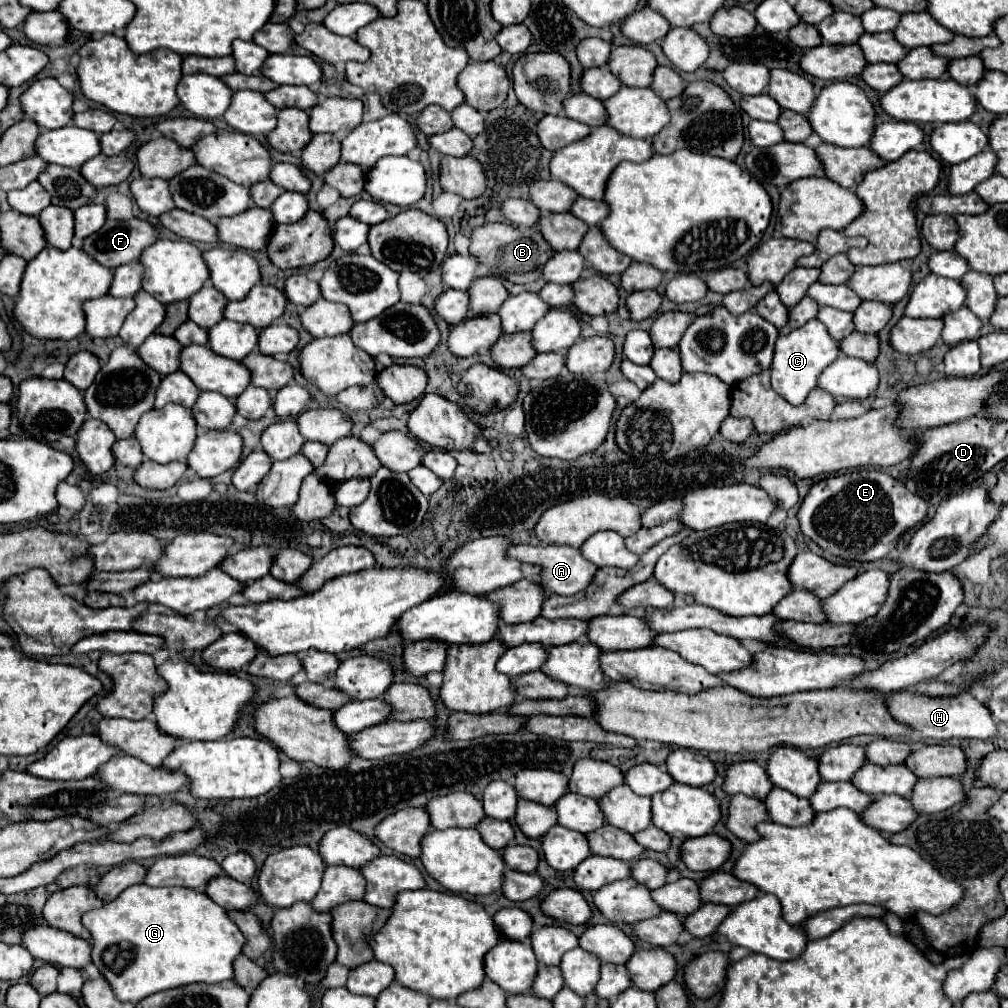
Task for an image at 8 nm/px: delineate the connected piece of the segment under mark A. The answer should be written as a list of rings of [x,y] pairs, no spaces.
[[[511,545],[507,549],[507,557],[515,559],[515,561],[523,561],[523,563],[531,563],[531,565],[539,565],[541,573],[539,573],[539,585],[549,591],[549,593],[557,593],[557,595],[575,595],[577,591],[585,589],[591,581],[593,575],[597,571],[597,567],[593,563],[589,563],[587,559],[583,559],[581,551],[575,547],[567,547],[567,545]]]

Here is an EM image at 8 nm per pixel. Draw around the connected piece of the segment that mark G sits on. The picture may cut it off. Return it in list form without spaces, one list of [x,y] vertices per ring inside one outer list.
[[[145,883],[141,885],[131,885],[127,887],[127,891],[123,891],[115,901],[111,903],[103,903],[103,907],[99,909],[93,909],[89,913],[83,915],[83,925],[91,931],[93,935],[93,963],[97,965],[97,969],[101,971],[101,975],[111,983],[115,995],[123,1001],[129,1001],[129,1003],[139,1003],[139,999],[145,999],[147,995],[153,995],[153,993],[159,993],[159,991],[165,991],[165,989],[173,989],[173,987],[181,987],[181,985],[189,985],[189,983],[199,983],[199,981],[205,981],[205,983],[221,983],[221,981],[227,981],[227,979],[233,979],[233,961],[241,955],[241,949],[245,945],[245,937],[243,933],[239,931],[239,927],[229,919],[227,911],[223,907],[219,907],[209,895],[205,895],[205,891],[197,891],[197,889],[187,889],[187,887],[149,887]]]

